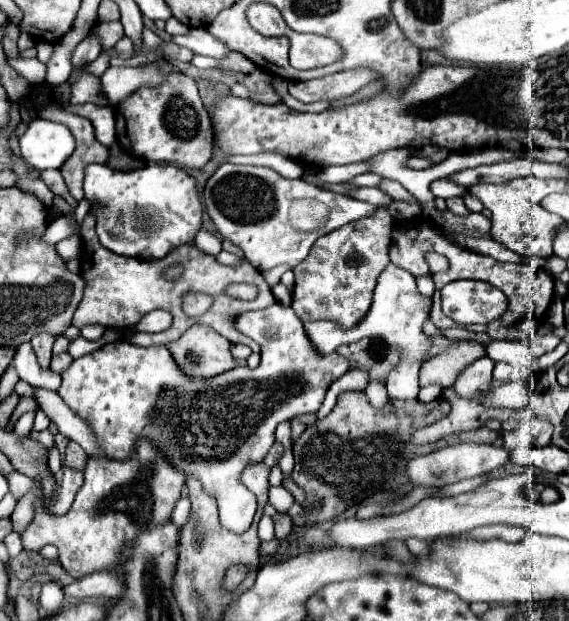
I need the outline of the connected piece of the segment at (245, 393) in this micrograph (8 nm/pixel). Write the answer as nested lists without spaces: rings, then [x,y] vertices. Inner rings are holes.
[[[278,301],[257,312],[239,314],[231,318],[231,322],[237,330],[261,346],[261,364],[255,370],[233,368],[213,378],[189,378],[183,370],[179,370],[177,362],[173,362],[173,354],[169,354],[169,348],[163,344],[141,348],[129,342],[113,342],[73,360],[61,374],[63,384],[57,392],[69,408],[91,424],[109,458],[125,460],[133,454],[133,450],[137,450],[139,440],[151,442],[177,472],[197,478],[217,500],[221,526],[233,532],[245,532],[253,522],[257,502],[255,496],[241,484],[241,470],[261,462],[267,456],[279,422],[291,420],[299,414],[317,412],[323,404],[327,388],[349,370],[349,362],[337,352],[319,356],[311,348],[309,338],[303,332],[303,322],[295,316],[293,308]]]

